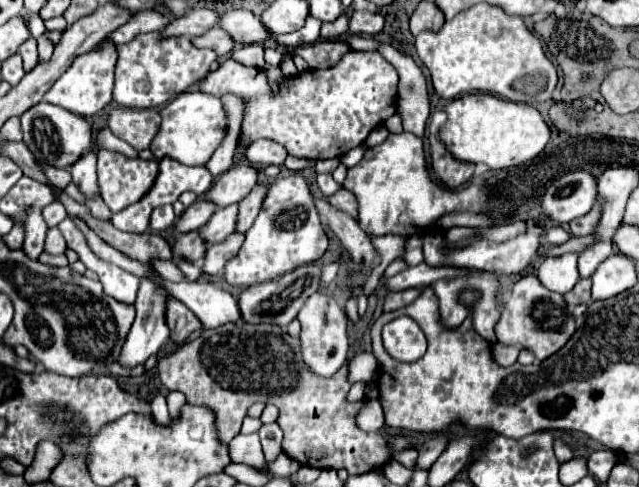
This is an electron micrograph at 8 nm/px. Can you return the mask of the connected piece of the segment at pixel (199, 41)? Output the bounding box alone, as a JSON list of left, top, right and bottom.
[190,27,236,57]

